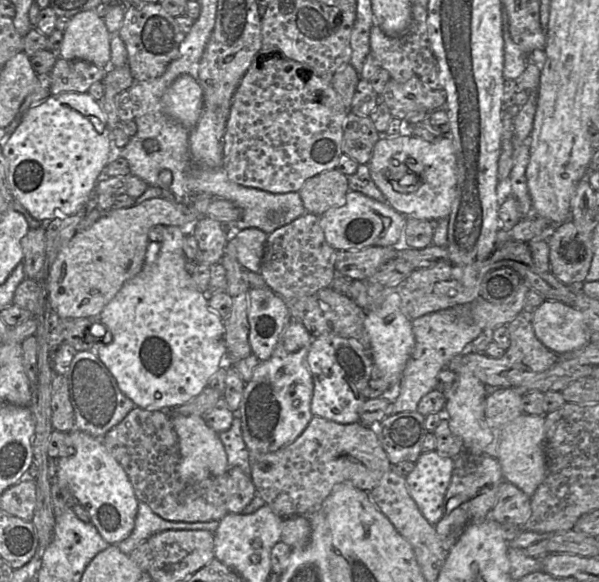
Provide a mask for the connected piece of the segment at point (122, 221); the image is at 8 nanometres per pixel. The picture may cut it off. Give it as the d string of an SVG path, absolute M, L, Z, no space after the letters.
M152 198L128 208L112 208L87 230L77 231L58 253L43 285L57 319L99 316L123 285L136 276L145 263L148 232L155 225L188 227L200 217L193 205Z

